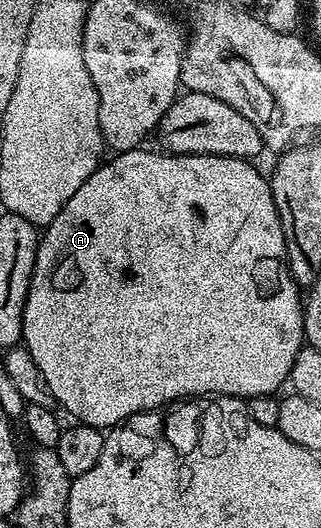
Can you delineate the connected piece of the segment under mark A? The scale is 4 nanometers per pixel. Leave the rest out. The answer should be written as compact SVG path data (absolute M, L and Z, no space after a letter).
M139 147L111 156L111 161L109 158L99 165L84 187L64 203L60 215L41 234L24 303L21 344L32 355L40 375L44 375L47 394L53 400L55 397L75 422L103 431L121 425L132 415L158 411L183 399L211 395L249 399L277 394L277 389L287 384L292 363L304 347L304 297L286 268L284 231L267 174L244 157L157 152L149 153L146 147Z

